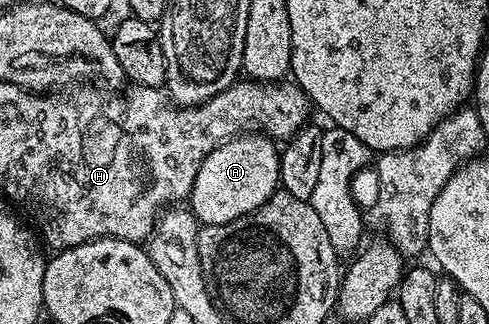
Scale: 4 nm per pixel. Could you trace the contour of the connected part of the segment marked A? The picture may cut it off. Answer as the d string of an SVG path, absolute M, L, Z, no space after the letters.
M254 130L239 134L212 150L212 154L204 158L190 191L188 208L194 219L199 225L227 224L264 206L264 202L268 202L268 198L280 188L279 155L279 145L269 135Z

